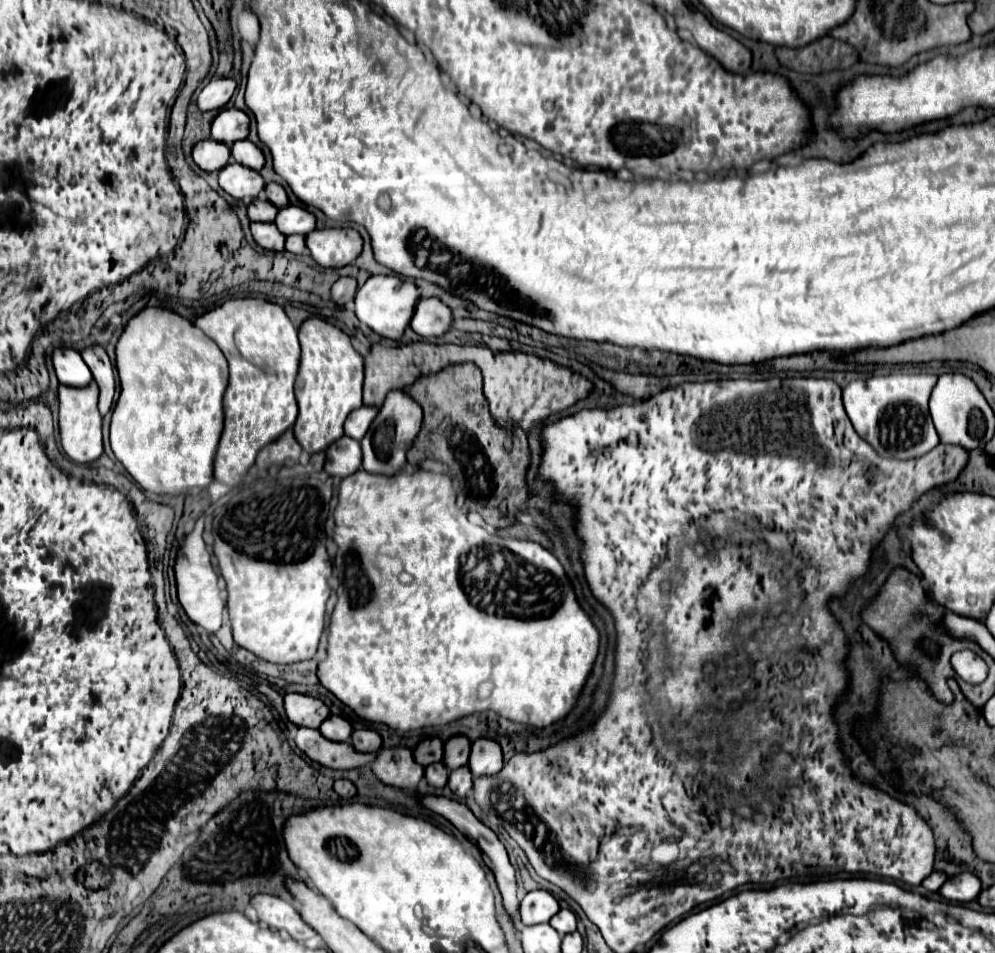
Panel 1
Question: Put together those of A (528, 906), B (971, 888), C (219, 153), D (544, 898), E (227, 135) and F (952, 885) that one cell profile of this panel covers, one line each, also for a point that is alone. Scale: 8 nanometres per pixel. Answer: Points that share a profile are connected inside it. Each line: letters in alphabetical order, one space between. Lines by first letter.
A D
B F
C
E

